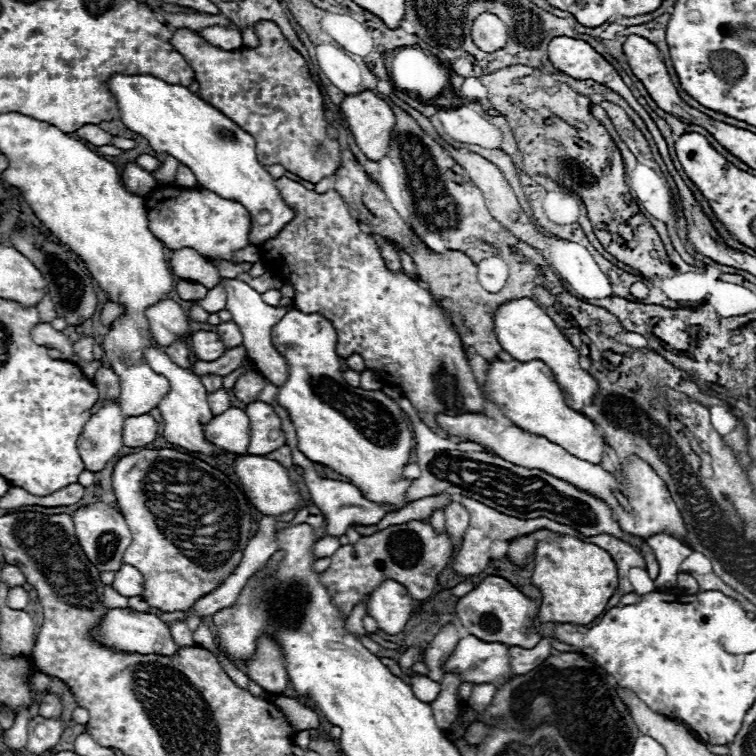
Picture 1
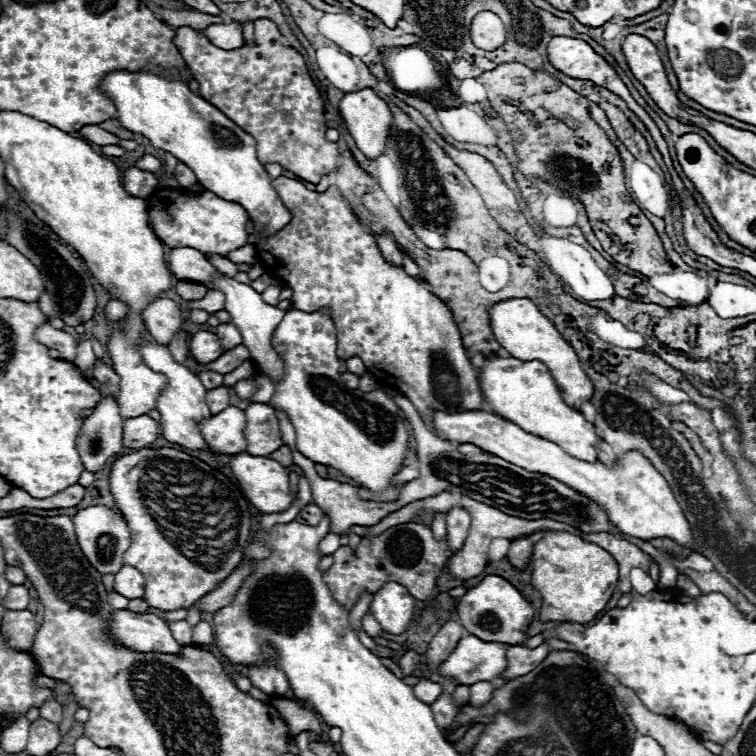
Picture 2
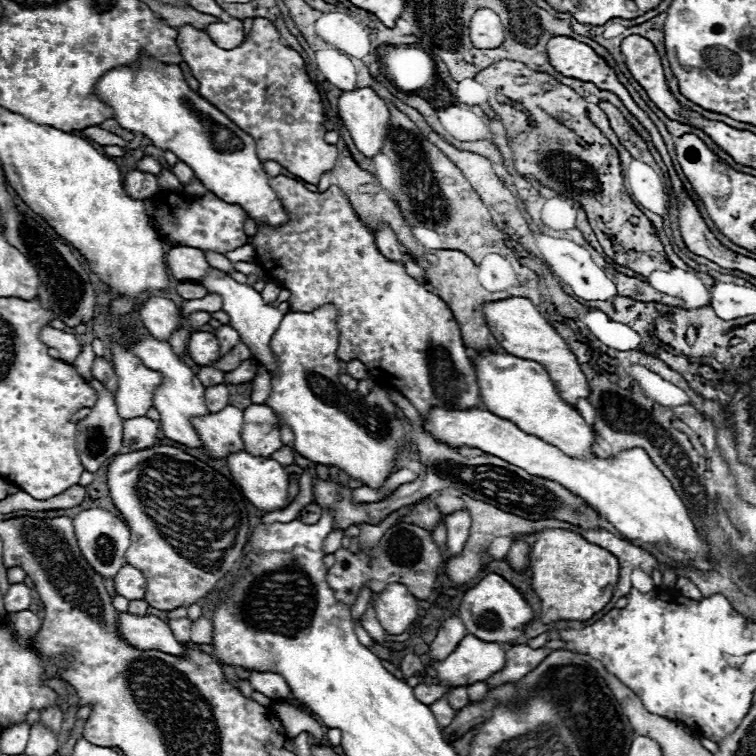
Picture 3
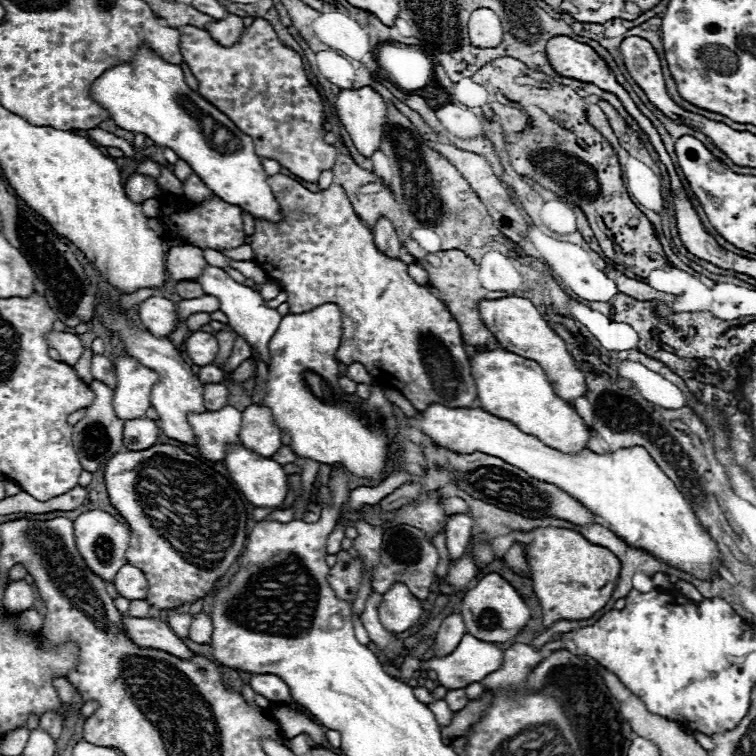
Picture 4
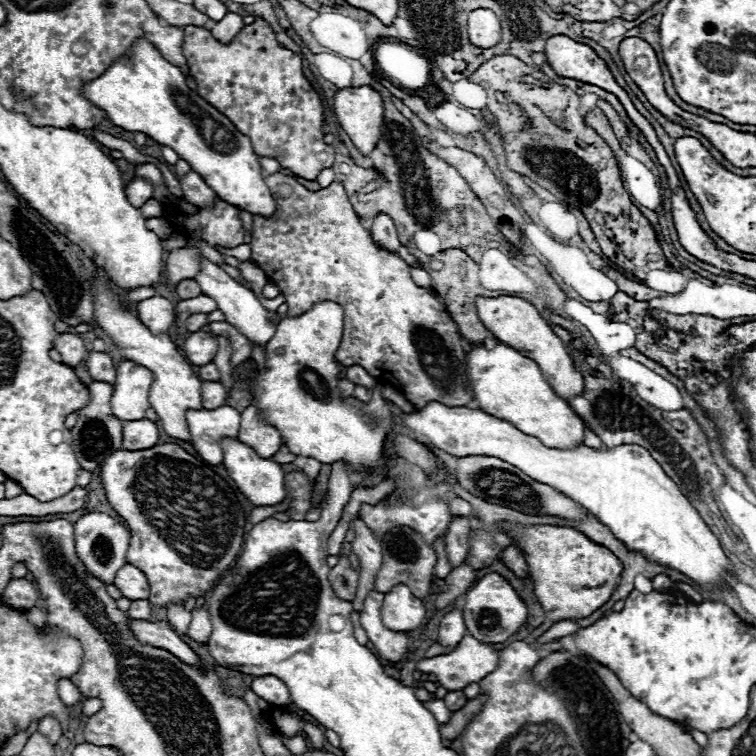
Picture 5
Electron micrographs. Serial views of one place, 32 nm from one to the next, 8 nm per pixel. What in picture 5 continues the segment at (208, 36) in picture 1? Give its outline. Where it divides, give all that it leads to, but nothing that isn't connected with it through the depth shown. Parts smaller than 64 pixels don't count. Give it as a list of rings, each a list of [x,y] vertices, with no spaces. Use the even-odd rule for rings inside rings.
[[[228,12],[220,22],[214,23],[210,32],[218,40],[222,40],[222,42],[230,42],[242,28],[244,28],[242,16],[240,14],[234,14],[234,12]]]

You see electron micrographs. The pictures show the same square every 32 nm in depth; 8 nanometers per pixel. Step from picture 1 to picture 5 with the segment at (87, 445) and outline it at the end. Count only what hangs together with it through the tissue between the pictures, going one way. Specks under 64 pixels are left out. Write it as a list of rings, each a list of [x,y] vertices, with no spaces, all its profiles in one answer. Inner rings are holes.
[[[92,382],[88,389],[91,394],[88,406],[82,406],[78,410],[76,426],[72,428],[72,446],[78,456],[78,462],[84,470],[98,468],[112,452],[122,448],[122,420],[116,420],[110,412],[110,398],[112,398],[112,386],[106,382]]]

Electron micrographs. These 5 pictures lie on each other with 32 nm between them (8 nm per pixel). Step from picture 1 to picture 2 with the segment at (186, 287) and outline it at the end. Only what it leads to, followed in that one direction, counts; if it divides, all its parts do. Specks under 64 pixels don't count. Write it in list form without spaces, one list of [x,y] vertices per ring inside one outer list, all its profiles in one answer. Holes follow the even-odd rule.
[[[178,282],[176,286],[176,292],[184,298],[184,300],[198,300],[198,298],[204,298],[208,288],[202,286],[202,284],[196,284],[196,282]]]

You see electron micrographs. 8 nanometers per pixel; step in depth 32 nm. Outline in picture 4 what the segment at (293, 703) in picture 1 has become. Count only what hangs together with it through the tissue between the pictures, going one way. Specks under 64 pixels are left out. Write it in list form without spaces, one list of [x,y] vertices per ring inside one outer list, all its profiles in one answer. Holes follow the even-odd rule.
[[[274,704],[272,706],[272,716],[276,718],[276,722],[280,722],[280,728],[282,728],[286,738],[294,738],[298,734],[308,734],[312,738],[314,746],[320,748],[324,744],[324,730],[322,730],[322,726],[312,722],[304,714],[288,708],[286,704]]]

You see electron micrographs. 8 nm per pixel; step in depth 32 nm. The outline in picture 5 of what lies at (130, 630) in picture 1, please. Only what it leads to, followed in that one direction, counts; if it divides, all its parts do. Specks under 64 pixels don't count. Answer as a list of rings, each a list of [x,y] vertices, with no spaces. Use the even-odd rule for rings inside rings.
[[[130,620],[130,628],[134,636],[142,644],[152,644],[156,648],[164,648],[182,662],[196,666],[200,662],[198,654],[166,624],[166,622],[150,622],[150,620]]]

